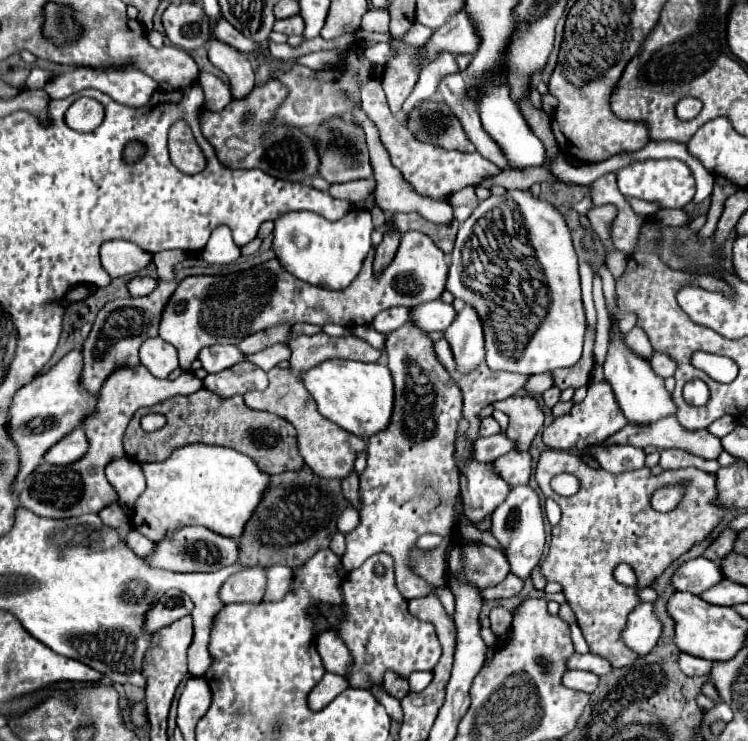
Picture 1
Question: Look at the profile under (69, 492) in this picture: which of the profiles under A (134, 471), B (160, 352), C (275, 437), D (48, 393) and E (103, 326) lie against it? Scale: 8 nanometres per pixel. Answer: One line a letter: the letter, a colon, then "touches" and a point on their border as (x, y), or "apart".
A: touches (108, 480)
B: touches (152, 373)
C: touches (148, 408)
D: touches (90, 412)
E: touches (113, 372)

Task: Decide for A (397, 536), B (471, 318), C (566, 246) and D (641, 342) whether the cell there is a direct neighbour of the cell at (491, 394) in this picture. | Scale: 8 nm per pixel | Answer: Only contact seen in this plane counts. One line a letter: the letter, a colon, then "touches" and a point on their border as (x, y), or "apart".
A: touches (461, 395)
B: touches (472, 370)
C: touches (504, 370)
D: apart

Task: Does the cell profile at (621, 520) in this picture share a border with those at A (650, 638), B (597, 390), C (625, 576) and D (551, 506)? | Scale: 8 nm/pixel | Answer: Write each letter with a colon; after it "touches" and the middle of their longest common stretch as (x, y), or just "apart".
A: touches (621, 633)
B: touches (564, 449)
C: touches (623, 583)
D: touches (559, 508)

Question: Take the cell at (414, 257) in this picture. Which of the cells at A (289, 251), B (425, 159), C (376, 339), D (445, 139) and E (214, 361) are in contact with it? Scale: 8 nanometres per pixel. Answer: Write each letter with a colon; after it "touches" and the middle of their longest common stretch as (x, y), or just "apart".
A: touches (319, 285)
B: apart
C: touches (360, 324)
D: apart
E: touches (214, 344)

